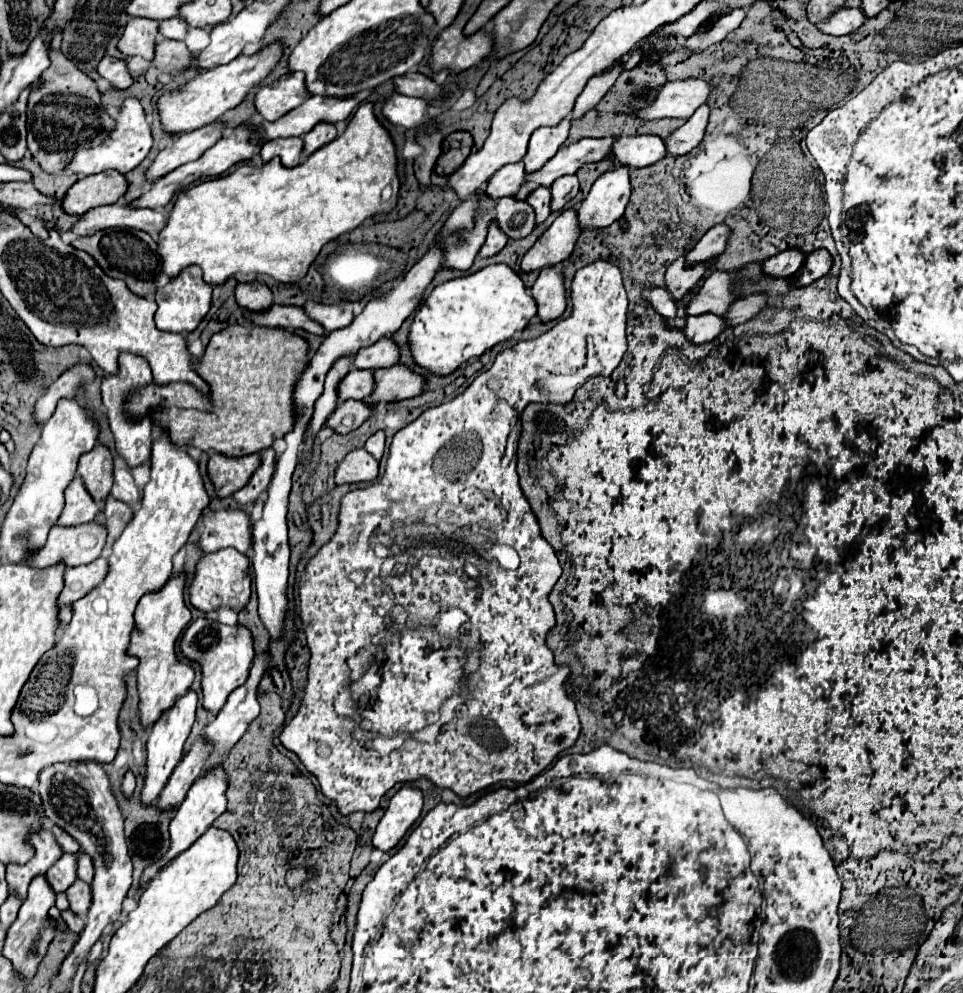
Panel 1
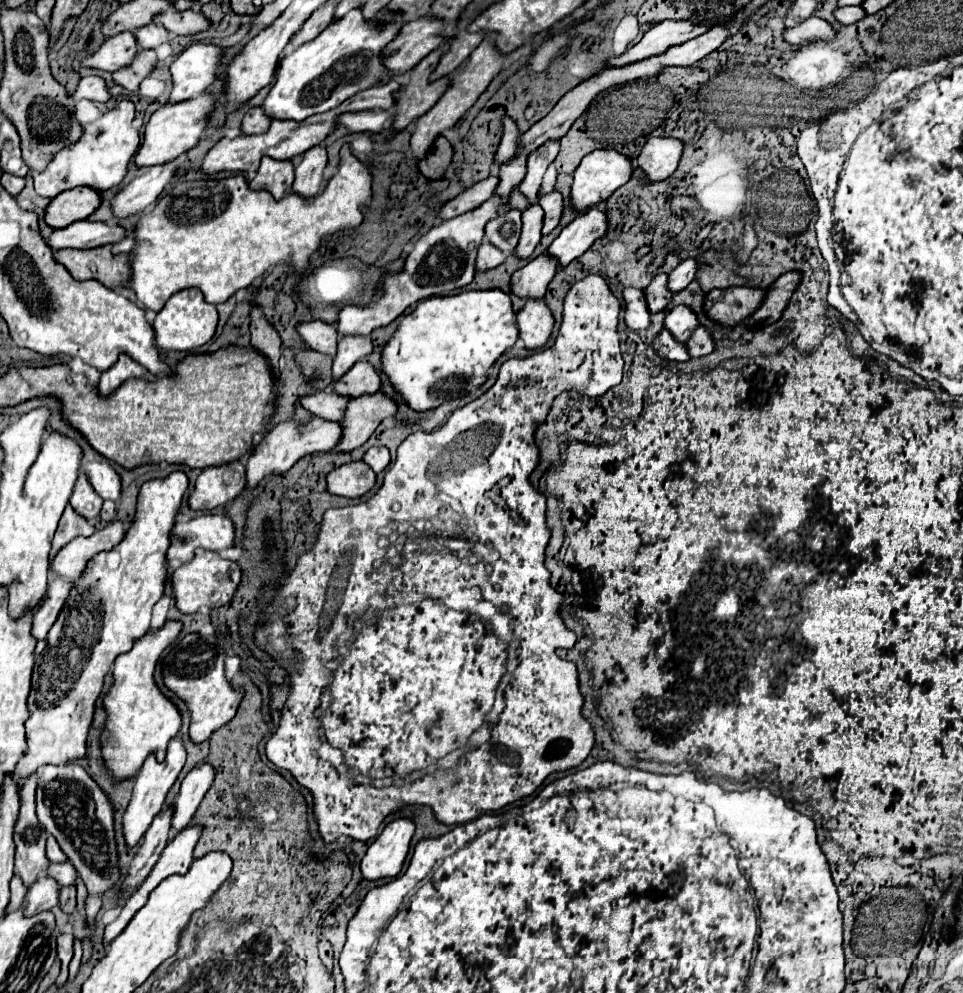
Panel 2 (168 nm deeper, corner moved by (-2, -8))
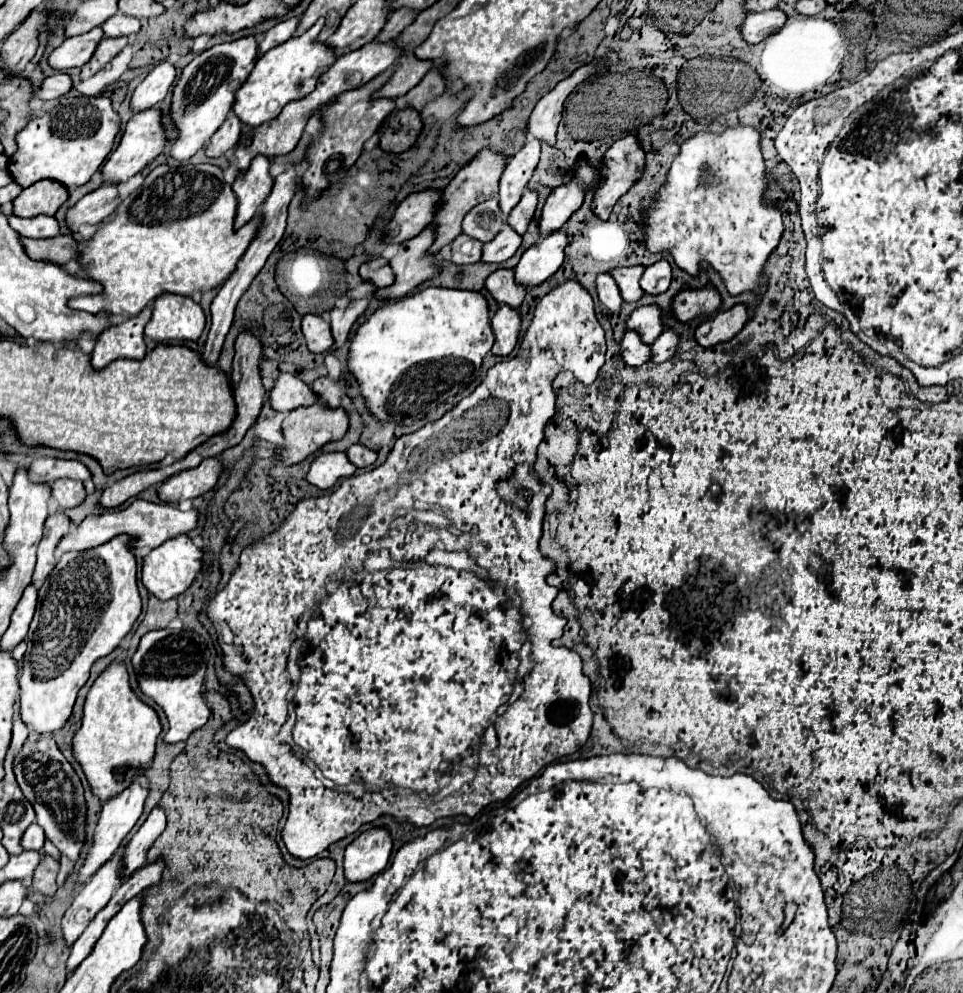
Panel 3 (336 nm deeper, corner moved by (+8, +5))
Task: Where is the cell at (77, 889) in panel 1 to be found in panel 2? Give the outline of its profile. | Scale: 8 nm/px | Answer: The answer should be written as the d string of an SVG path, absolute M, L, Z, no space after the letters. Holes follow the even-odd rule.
M76 886L60 888L60 908L66 914L72 914L76 908Z

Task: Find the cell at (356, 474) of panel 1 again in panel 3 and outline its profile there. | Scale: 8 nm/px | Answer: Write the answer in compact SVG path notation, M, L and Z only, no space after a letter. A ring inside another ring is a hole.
M320 453L306 475L306 479L318 489L332 489L340 479L352 477L356 467L346 453Z

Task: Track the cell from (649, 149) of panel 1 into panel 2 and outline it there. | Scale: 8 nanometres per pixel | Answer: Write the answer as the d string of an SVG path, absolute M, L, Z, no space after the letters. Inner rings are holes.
M594 150L588 156L584 156L580 166L574 170L574 182L572 182L572 192L570 192L572 210L576 214L584 214L590 208L598 206L600 202L606 202L608 196L612 196L616 188L620 188L622 184L630 180L632 168L634 168L632 160L618 154L616 150Z

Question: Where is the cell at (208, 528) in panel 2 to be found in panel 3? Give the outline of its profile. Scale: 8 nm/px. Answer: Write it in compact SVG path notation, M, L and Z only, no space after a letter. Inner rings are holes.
M134 501L130 507L120 509L120 511L104 511L100 515L90 515L86 517L80 525L76 525L72 531L68 531L58 547L56 547L56 557L60 557L66 551L84 551L88 547L98 547L106 541L110 541L116 535L132 535L134 547L160 547L164 541L182 535L182 533L190 533L192 529L198 527L198 509L190 509L190 511L180 511L174 505L166 505L166 503L150 503L150 501Z

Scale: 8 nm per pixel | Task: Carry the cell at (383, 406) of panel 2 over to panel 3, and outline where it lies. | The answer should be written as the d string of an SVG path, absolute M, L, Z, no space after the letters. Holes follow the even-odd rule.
M314 403L310 407L300 407L294 409L282 423L282 433L284 433L284 445L282 445L282 463L284 465L292 465L292 463L300 463L304 461L308 455L320 451L322 445L330 443L330 441L338 441L346 435L350 427L350 419L344 407L328 407L326 403Z

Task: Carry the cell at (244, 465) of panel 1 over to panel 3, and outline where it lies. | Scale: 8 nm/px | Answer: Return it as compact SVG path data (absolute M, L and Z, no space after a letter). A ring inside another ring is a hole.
M218 457L204 459L194 469L184 469L176 475L172 475L158 491L160 499L164 503L176 505L180 499L194 499L214 489L220 475L224 471L224 465Z

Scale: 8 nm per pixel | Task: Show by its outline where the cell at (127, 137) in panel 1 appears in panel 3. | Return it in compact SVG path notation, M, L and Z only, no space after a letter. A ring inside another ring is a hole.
M106 95L62 99L60 105L32 119L18 133L18 151L10 157L8 171L22 187L30 187L42 179L60 181L70 189L84 185L112 151L120 125L120 115L114 111L112 101Z

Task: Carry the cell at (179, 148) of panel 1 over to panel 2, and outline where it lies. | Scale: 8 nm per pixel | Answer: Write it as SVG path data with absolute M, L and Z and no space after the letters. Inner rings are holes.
M168 162L162 166L152 166L146 174L134 178L112 198L112 214L116 218L128 218L144 212L160 196L164 186L172 180L174 172L174 164Z

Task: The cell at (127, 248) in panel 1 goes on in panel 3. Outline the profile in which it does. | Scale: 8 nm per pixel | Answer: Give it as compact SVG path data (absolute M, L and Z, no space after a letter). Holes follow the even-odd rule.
M58 235L52 239L22 239L26 253L36 261L52 261L64 265L80 255L78 243L72 235Z

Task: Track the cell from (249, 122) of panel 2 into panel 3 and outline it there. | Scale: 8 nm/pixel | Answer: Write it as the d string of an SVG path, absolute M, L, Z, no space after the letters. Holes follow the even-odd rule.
M236 115L228 117L222 127L212 135L210 139L210 145L208 145L208 157L218 157L218 155L224 155L228 149L232 149L240 137L240 131L242 131L242 123Z

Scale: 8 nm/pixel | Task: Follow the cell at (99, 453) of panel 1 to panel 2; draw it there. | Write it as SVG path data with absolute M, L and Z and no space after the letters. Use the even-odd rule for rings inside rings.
M82 472L78 474L76 486L74 486L74 492L72 492L72 498L70 498L70 506L80 516L84 516L88 522L92 522L100 514L102 498L94 492L94 488L90 486L86 474L82 474Z

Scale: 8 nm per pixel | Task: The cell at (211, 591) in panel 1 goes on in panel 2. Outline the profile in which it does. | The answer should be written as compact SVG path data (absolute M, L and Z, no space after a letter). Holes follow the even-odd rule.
M196 552L196 556L190 562L184 562L172 574L172 592L176 598L176 608L182 614L192 614L204 608L216 608L228 604L238 584L240 584L238 564L220 558L216 552Z

